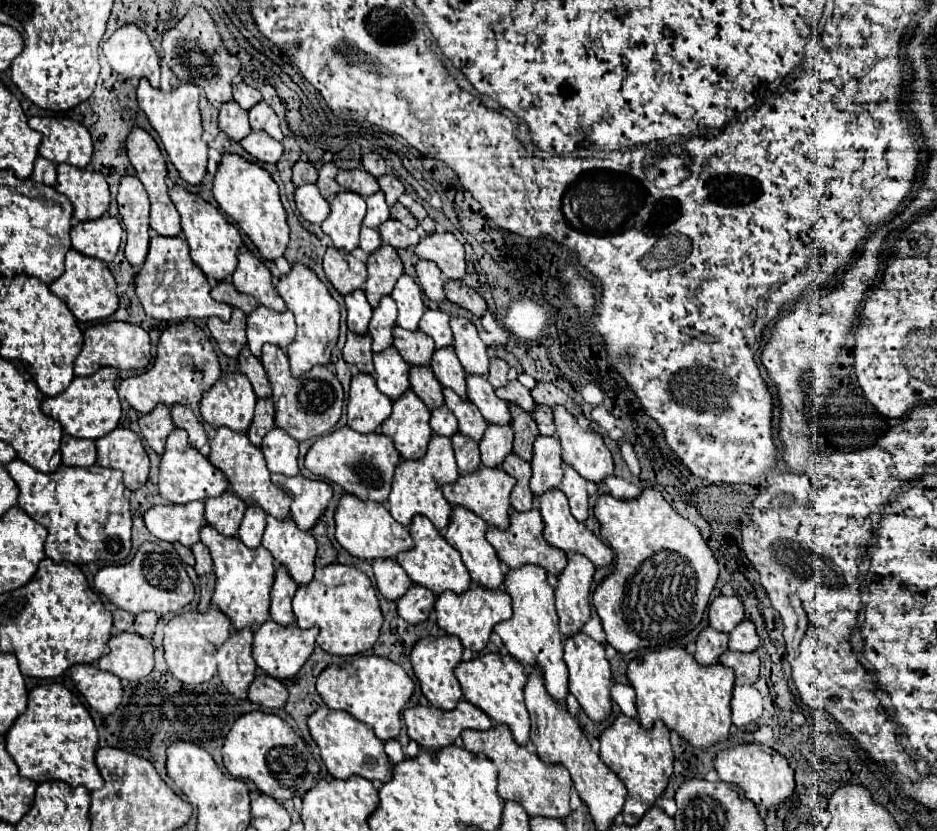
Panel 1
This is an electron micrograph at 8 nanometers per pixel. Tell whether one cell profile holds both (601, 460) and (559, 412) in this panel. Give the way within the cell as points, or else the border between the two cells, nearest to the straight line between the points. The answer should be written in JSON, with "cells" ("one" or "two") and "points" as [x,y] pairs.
{"cells":"one","points":[[576,437]]}

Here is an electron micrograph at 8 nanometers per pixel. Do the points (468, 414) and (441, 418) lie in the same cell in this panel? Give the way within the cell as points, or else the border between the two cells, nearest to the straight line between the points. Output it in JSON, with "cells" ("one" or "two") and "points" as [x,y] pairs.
{"cells":"two","points":[[445,404],[448,406],[448,409],[450,409],[450,411],[452,411],[452,413],[456,416],[456,419],[458,420],[459,432]]}

